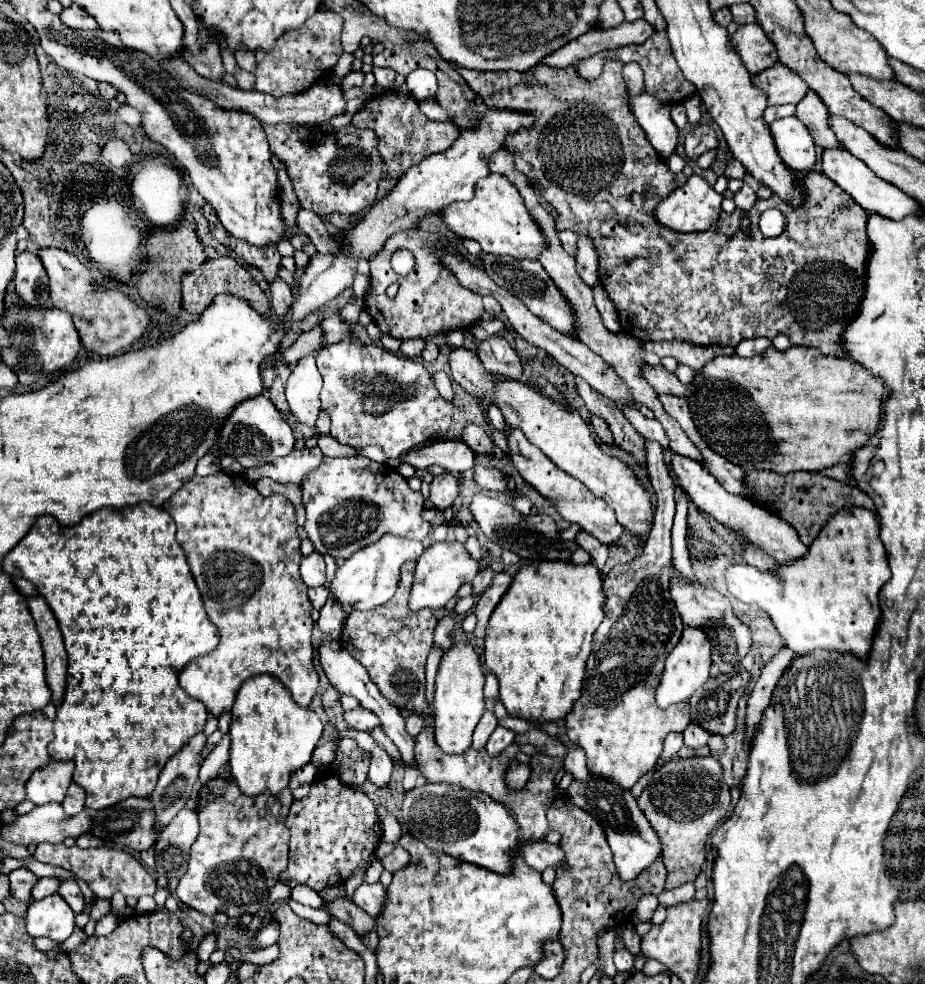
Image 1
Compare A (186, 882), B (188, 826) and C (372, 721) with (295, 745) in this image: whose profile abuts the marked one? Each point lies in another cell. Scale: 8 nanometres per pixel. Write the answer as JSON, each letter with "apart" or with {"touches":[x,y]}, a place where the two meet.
{"A":{"touches":[256,794]},"B":"apart","C":"apart"}

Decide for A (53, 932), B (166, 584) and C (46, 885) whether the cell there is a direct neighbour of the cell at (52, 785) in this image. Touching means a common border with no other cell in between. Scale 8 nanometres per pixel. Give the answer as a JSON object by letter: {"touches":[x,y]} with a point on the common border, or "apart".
{"A":"apart","B":{"touches":[71,762]},"C":"apart"}

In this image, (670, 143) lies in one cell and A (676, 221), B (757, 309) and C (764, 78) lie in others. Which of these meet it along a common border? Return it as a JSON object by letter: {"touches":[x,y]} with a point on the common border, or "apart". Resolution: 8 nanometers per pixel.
{"A":"apart","B":{"touches":[643,131]},"C":"apart"}

